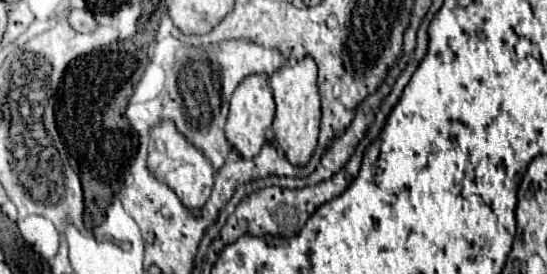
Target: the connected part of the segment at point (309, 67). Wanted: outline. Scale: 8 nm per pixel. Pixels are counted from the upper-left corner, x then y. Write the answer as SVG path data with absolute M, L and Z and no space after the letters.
M305 55L301 61L283 65L269 77L269 85L273 89L273 97L275 97L275 105L277 105L275 119L273 119L275 141L293 165L305 165L317 147L319 119L321 119L317 65L315 65L313 57Z

